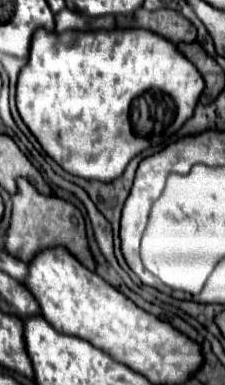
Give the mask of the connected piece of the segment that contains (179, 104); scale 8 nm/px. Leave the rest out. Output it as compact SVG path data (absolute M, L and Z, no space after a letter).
M38 29L32 37L30 59L18 75L16 105L26 127L62 169L84 179L114 181L134 155L174 139L192 117L202 89L204 81L198 69L186 61L174 43L148 29L66 33Z

